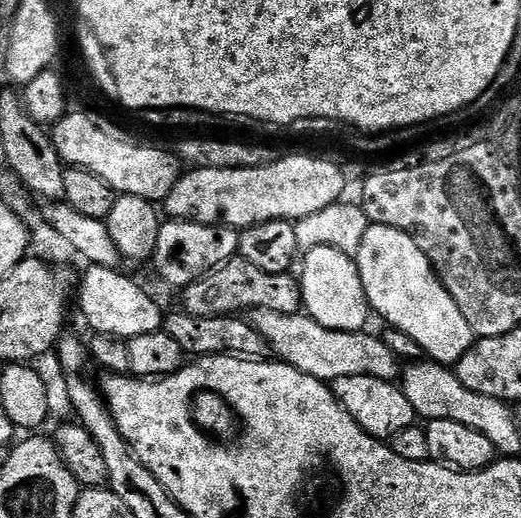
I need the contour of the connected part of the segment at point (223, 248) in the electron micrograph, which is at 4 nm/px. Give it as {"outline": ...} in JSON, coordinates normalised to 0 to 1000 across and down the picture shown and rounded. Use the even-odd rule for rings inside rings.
{"outline":[[[319,425],[305,446],[305,469],[290,498],[301,510],[301,527],[317,535],[324,550],[353,554],[407,527],[422,512],[434,512],[445,496],[457,494],[463,477],[463,450],[436,434],[376,434],[370,427]]]}

